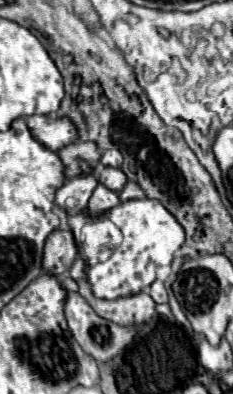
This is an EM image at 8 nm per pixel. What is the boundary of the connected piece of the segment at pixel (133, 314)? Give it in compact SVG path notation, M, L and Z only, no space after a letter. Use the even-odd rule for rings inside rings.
M80 278L76 282L80 286L78 294L94 308L94 312L118 326L126 326L126 328L142 326L150 322L156 314L156 302L148 292L140 292L136 296L118 298L118 300L100 300L100 298L94 298L86 278Z

